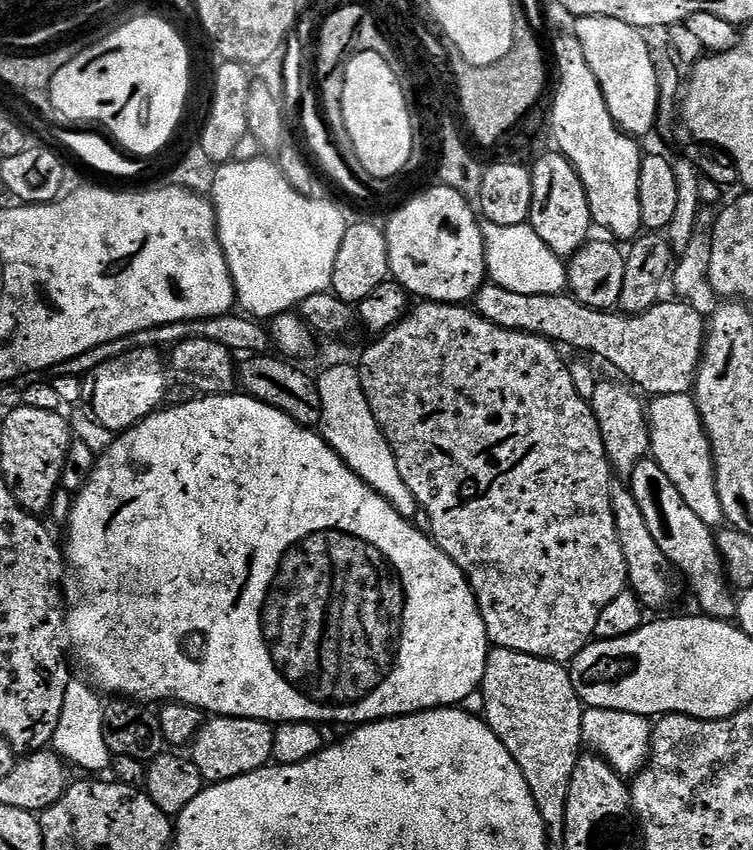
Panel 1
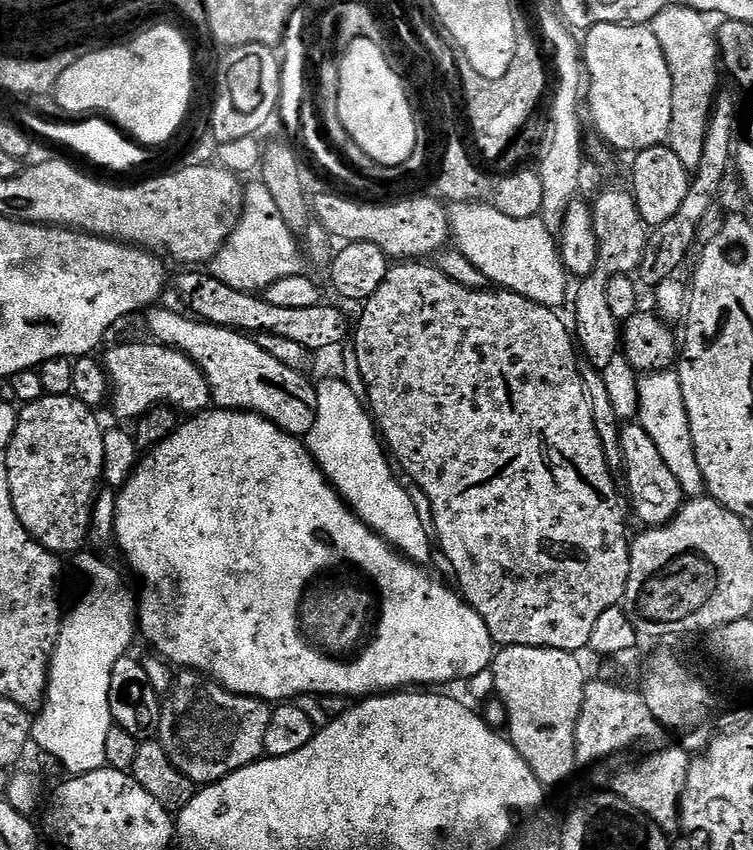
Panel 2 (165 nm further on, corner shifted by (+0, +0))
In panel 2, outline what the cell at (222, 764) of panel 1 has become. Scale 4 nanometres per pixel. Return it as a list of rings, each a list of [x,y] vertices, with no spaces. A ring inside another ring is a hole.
[[[184,670],[175,677],[171,695],[163,701],[158,739],[166,754],[170,754],[170,762],[174,762],[174,766],[178,766],[178,770],[182,770],[182,774],[186,774],[193,784],[217,784],[222,778],[255,764],[264,756],[266,726],[270,726],[271,713],[272,708],[265,701],[255,700],[252,696],[239,696],[201,673]]]

